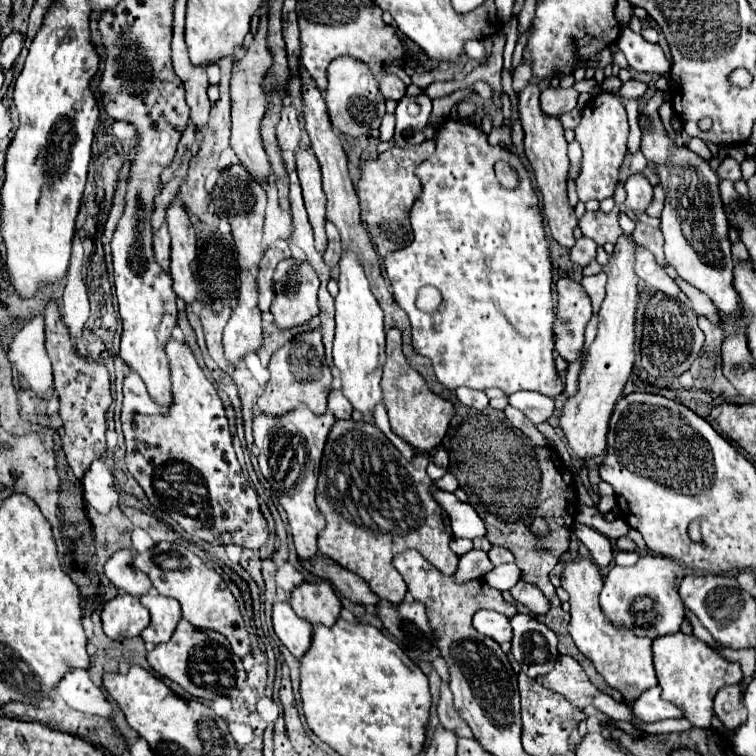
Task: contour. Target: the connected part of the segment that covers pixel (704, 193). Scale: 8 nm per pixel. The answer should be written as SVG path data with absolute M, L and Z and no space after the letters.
M657 90L651 96L651 100L641 108L639 126L641 126L641 132L643 132L641 150L643 150L647 160L657 164L657 176L659 176L659 182L665 188L665 196L667 196L665 198L665 208L661 212L661 232L663 232L663 238L665 238L665 258L667 258L667 264L673 266L677 270L677 274L685 282L689 282L697 290L705 292L719 310L723 310L729 316L741 318L741 310L737 310L739 296L737 296L737 290L733 288L733 266L735 266L735 262L731 258L731 242L727 238L729 222L725 218L725 210L723 210L723 202L721 202L719 186L717 186L719 178L717 178L717 174L709 168L709 164L703 158L699 158L697 154L693 154L687 148L677 148L665 136L665 130L663 130L659 112L657 112L663 102L665 102L665 92Z

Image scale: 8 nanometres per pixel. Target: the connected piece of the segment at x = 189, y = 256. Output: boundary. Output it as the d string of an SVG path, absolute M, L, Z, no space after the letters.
M179 198L167 208L167 224L171 232L171 278L175 294L185 302L197 302L197 282L195 282L195 258L197 258L197 238L191 220Z

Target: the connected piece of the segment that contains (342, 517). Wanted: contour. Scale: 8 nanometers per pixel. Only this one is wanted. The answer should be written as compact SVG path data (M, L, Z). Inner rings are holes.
M337 420L319 466L317 506L327 520L319 532L319 552L359 574L379 598L393 604L399 604L407 592L405 580L391 564L397 552L415 548L441 572L451 574L459 562L449 548L453 538L449 516L429 492L427 464L423 454L405 460L375 422Z

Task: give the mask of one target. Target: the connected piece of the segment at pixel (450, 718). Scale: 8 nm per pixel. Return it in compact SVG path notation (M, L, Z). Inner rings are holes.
M441 680L441 696L439 696L439 704L437 704L437 714L439 714L443 728L453 730L457 736L473 736L471 728L465 724L465 720L461 720L461 716L453 708L453 694L445 680Z

